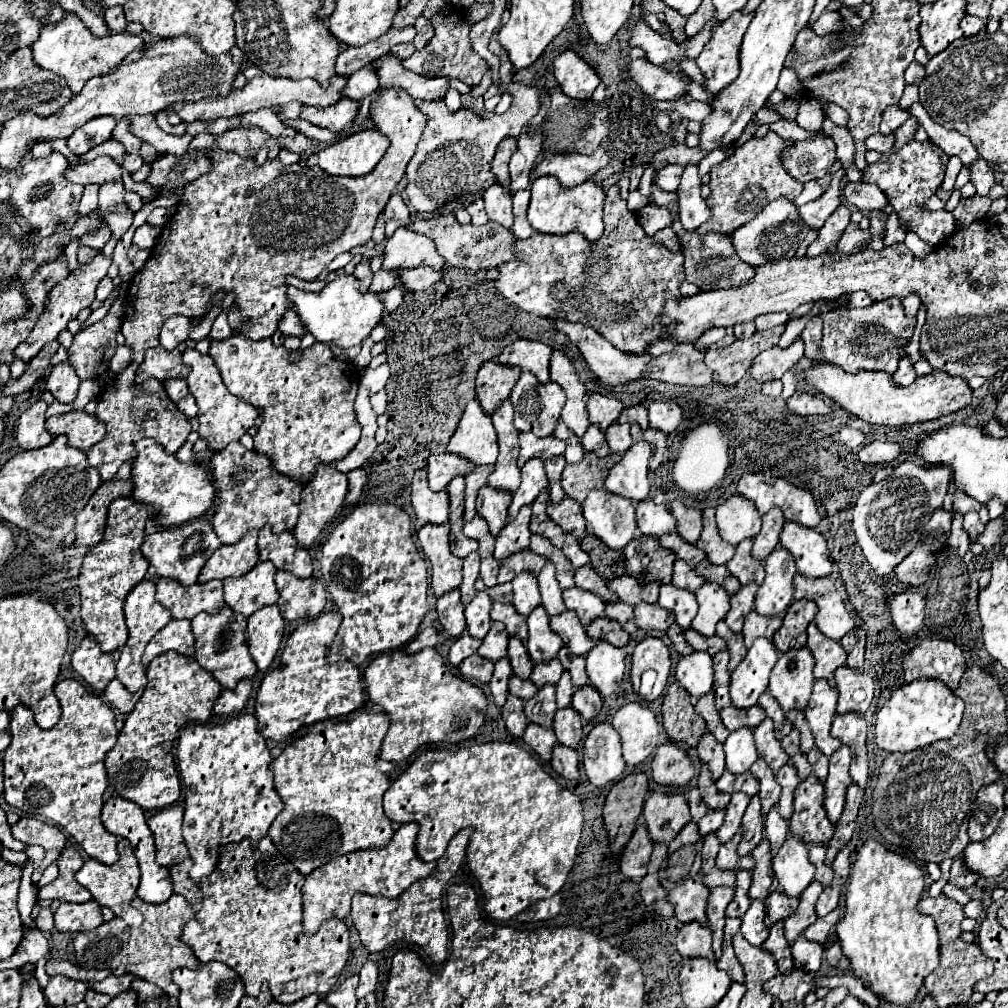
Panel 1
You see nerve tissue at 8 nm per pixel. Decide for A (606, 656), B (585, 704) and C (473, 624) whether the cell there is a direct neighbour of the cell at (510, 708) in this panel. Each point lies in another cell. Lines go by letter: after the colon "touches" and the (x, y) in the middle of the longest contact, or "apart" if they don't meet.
A: apart
B: apart
C: apart

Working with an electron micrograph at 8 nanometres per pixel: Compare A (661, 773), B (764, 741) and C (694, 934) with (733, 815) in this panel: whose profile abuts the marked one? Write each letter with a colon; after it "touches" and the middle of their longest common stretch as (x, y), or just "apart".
A: apart
B: apart
C: apart

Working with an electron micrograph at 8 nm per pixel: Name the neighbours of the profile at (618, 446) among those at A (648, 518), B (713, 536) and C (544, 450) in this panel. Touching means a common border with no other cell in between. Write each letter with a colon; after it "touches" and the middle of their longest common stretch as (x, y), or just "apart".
A: apart
B: apart
C: apart

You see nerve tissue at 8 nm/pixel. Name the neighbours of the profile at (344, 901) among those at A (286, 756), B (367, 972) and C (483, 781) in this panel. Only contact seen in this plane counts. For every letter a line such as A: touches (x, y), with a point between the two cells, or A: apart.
A: touches (354, 851)
B: apart
C: touches (416, 840)

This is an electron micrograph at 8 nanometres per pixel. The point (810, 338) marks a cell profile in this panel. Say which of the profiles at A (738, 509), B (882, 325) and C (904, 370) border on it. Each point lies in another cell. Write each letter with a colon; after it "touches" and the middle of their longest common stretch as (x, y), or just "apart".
A: apart
B: touches (820, 337)
C: apart

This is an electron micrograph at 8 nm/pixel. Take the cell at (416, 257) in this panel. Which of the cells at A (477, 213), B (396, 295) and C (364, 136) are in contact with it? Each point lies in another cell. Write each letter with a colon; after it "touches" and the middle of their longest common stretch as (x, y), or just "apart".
A: apart
B: apart
C: apart

